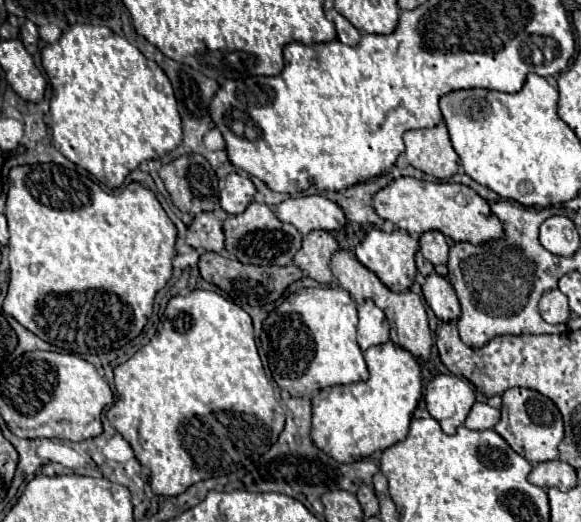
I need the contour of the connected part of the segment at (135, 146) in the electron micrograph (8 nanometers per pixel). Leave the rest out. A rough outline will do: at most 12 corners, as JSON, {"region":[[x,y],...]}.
{"region":[[73,24],[41,52],[53,146],[117,188],[183,138],[169,78]]}

